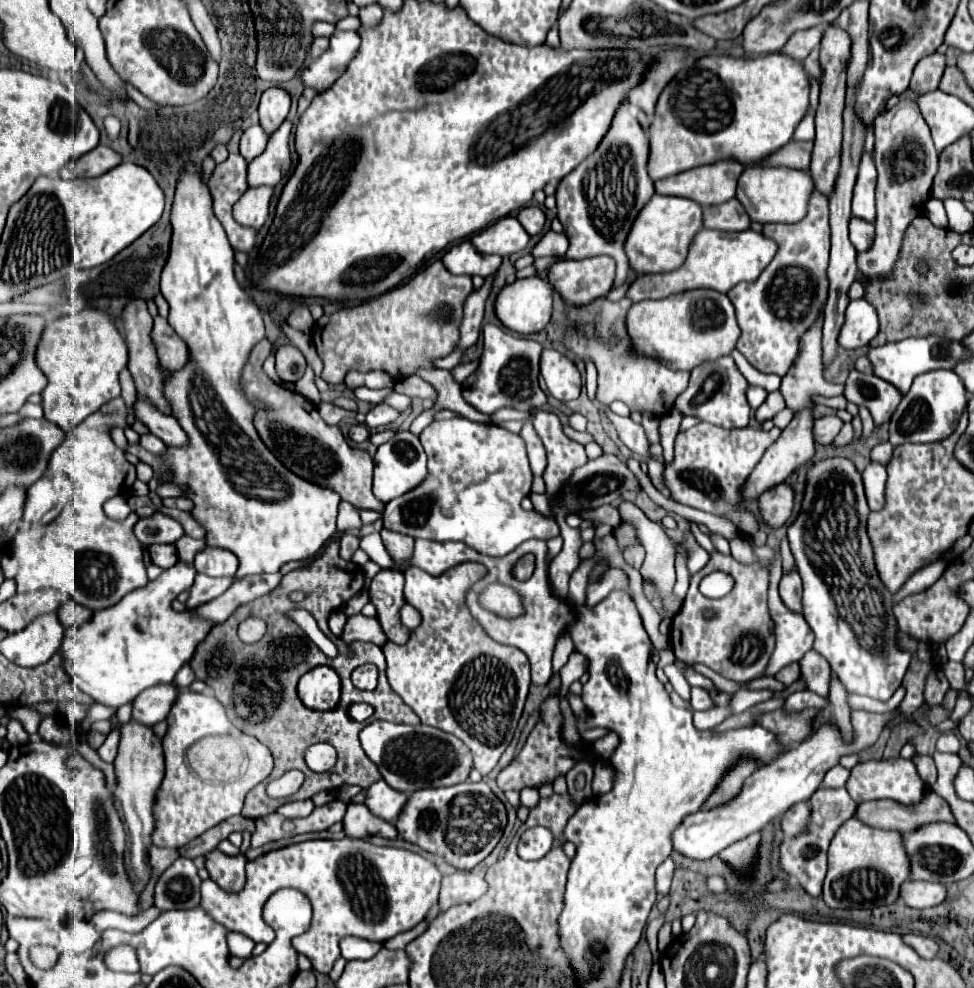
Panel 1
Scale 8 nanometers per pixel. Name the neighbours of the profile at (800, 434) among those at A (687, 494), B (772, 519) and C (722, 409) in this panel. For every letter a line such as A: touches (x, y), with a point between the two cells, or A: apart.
A: touches (753, 468)
B: touches (771, 488)
C: apart

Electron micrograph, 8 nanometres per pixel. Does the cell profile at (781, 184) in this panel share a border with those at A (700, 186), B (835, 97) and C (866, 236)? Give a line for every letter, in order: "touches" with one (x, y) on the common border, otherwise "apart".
A: touches (736, 182)
B: touches (812, 178)
C: apart

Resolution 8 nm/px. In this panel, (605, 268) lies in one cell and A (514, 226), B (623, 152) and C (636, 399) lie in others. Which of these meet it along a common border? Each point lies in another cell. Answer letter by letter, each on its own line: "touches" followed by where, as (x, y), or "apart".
A: apart
B: touches (589, 256)
C: touches (586, 304)

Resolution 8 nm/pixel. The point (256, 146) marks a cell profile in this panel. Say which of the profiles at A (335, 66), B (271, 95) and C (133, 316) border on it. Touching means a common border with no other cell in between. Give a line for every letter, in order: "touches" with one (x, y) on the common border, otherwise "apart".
A: apart
B: touches (262, 129)
C: apart

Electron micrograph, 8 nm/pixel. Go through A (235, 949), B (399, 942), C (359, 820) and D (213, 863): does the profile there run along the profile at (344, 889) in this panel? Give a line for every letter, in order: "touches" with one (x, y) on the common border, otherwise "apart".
A: touches (243, 934)
B: touches (404, 930)
C: touches (357, 838)
D: touches (230, 891)

